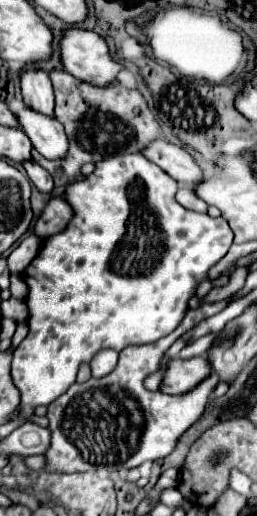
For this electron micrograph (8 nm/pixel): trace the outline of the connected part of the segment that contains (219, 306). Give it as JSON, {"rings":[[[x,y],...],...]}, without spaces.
{"rings":[[[203,302],[197,310],[187,310],[181,326],[177,330],[173,330],[173,334],[149,344],[149,346],[129,346],[125,350],[119,352],[119,364],[117,368],[107,374],[105,378],[91,378],[83,384],[73,384],[63,396],[59,396],[55,402],[49,404],[47,408],[47,418],[49,418],[49,432],[51,432],[51,444],[49,450],[45,452],[45,468],[47,472],[87,472],[87,470],[97,470],[99,466],[107,466],[111,470],[119,470],[121,466],[125,468],[135,468],[141,466],[147,460],[159,460],[165,458],[177,438],[195,422],[199,420],[199,416],[205,410],[207,398],[213,392],[219,382],[219,376],[212,372],[199,386],[195,387],[191,392],[180,396],[169,396],[161,394],[161,392],[149,392],[143,386],[143,380],[150,374],[159,370],[161,361],[165,352],[179,337],[185,332],[192,329],[202,320],[221,312],[223,308],[227,308],[227,302],[217,302],[217,304],[207,304]]]}

